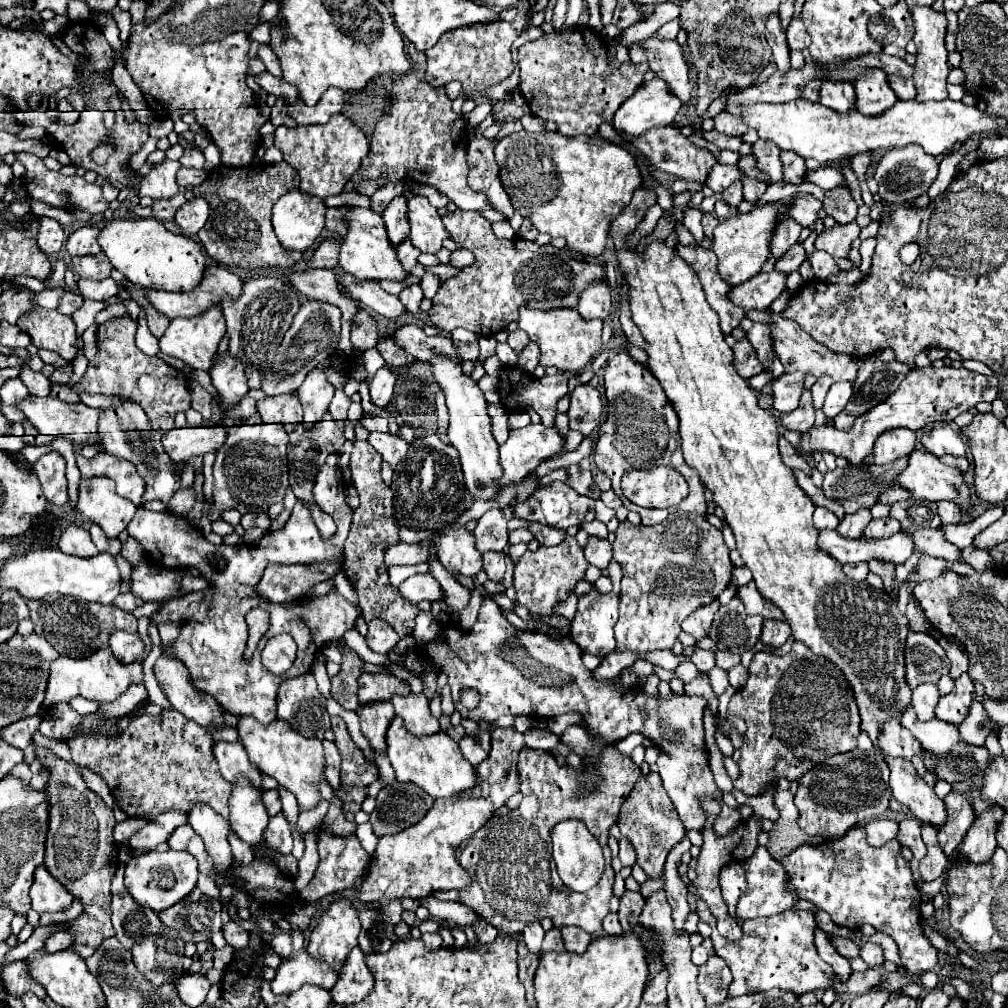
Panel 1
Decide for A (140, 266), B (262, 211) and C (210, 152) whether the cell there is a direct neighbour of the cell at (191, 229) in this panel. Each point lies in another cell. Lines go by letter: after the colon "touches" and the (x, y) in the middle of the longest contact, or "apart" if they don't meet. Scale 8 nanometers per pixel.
A: touches (188, 236)
B: touches (209, 213)
C: apart

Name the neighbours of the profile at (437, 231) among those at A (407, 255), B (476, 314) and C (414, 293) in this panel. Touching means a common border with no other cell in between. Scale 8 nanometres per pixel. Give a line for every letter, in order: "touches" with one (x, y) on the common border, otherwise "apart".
A: touches (413, 244)
B: touches (445, 227)
C: apart

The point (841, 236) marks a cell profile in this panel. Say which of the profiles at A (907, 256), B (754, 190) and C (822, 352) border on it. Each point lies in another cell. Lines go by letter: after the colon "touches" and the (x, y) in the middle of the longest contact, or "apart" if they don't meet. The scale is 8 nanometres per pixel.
A: apart
B: apart
C: apart

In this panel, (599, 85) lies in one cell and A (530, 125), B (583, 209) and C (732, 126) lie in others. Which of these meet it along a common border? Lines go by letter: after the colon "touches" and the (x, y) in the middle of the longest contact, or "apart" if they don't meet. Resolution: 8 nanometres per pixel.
A: touches (538, 116)
B: touches (577, 135)
C: apart

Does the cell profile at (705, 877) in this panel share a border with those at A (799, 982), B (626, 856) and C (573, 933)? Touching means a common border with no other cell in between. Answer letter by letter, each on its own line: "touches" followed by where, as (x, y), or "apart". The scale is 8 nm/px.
A: touches (726, 938)
B: apart
C: apart

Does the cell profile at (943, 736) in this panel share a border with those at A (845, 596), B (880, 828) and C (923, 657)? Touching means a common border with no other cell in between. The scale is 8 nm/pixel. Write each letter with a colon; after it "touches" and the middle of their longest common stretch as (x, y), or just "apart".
A: touches (904, 712)
B: apart
C: apart

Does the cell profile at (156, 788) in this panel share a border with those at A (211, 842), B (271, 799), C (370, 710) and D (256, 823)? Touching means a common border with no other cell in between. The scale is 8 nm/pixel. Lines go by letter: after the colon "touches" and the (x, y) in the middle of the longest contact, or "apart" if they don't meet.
A: touches (211, 808)
B: apart
C: apart
D: touches (228, 802)

